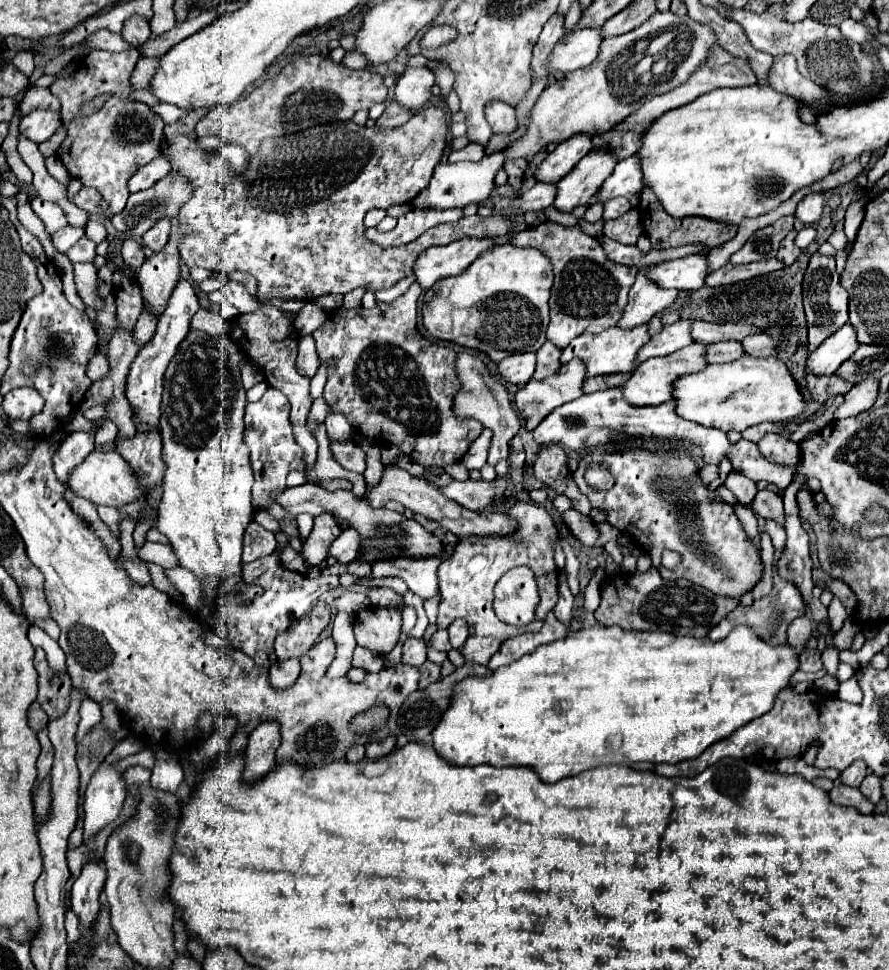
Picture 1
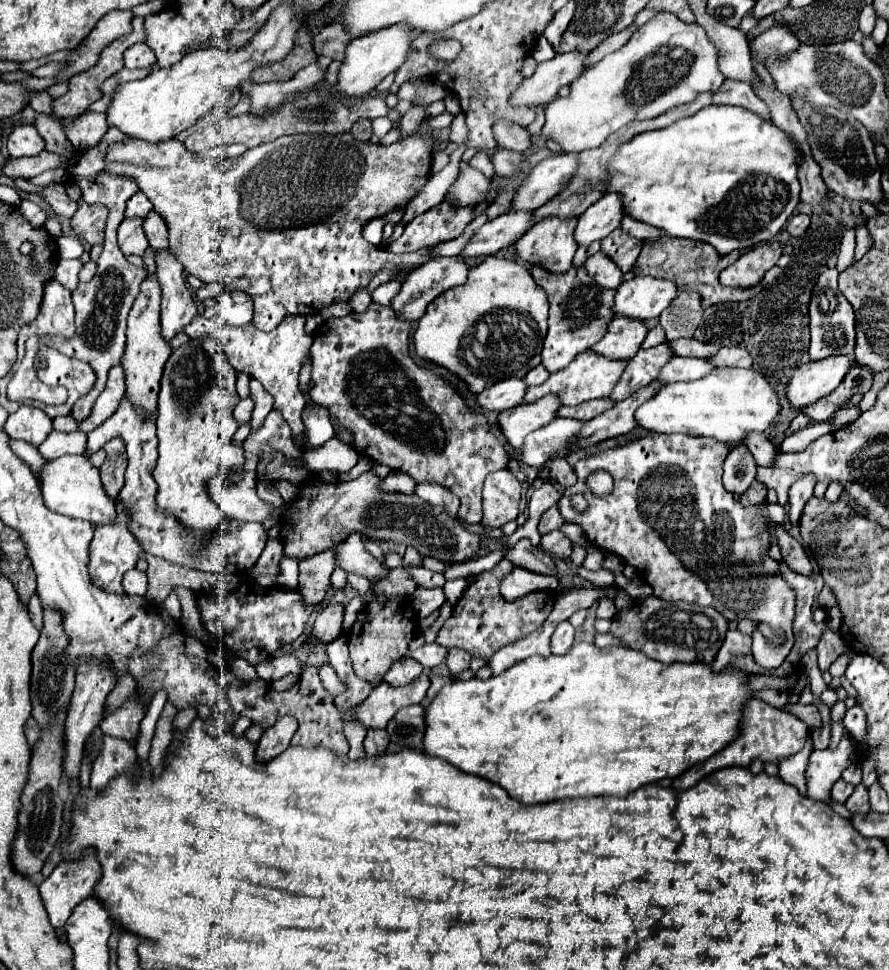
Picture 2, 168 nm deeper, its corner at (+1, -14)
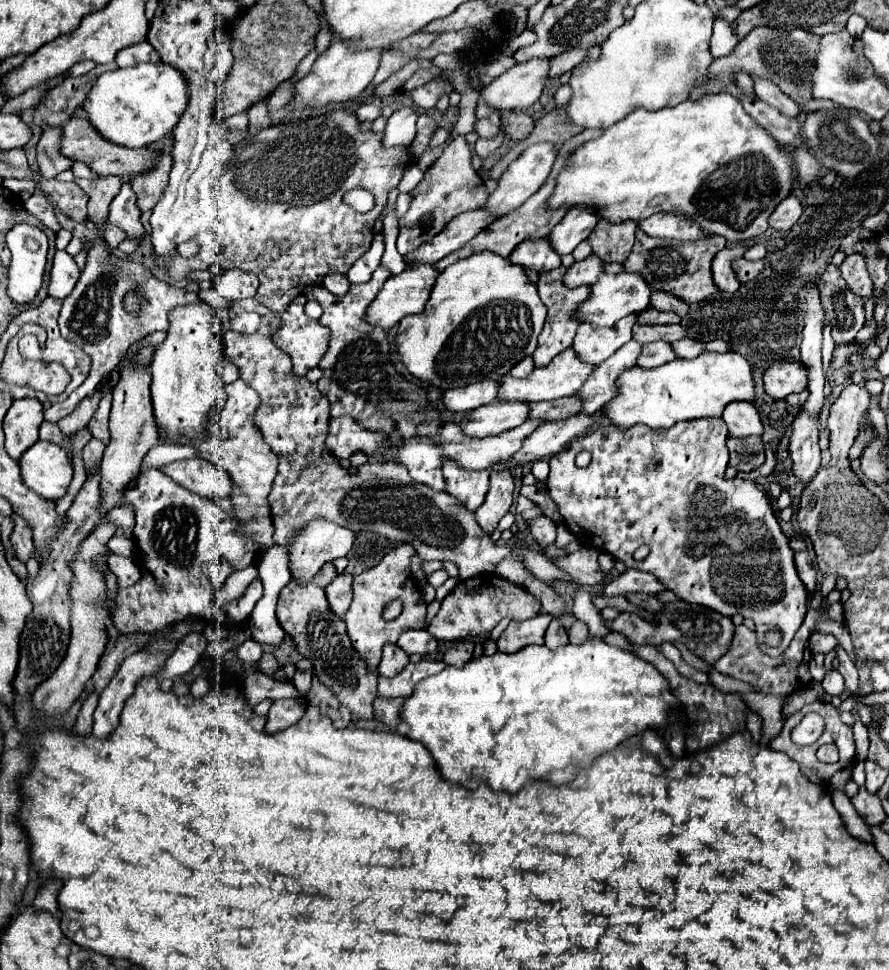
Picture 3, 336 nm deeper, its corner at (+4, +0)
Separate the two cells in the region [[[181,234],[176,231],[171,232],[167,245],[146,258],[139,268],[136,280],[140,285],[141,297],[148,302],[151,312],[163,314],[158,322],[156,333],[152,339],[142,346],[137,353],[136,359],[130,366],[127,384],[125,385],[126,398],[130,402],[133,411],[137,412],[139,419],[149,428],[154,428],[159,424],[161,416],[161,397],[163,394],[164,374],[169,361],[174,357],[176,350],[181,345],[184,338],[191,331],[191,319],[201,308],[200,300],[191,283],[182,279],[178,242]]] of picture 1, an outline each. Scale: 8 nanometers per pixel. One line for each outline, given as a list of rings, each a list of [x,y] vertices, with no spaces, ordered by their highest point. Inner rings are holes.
[[[171,232],[167,245],[146,258],[139,268],[136,280],[140,285],[141,297],[148,302],[151,312],[163,314],[173,290],[180,282],[182,271],[178,242],[181,234]]]
[[[181,278],[168,300],[163,317],[158,322],[156,333],[153,334],[152,339],[142,346],[142,349],[137,353],[136,359],[134,359],[130,366],[127,384],[125,385],[126,398],[130,402],[133,411],[137,412],[139,419],[149,428],[154,428],[159,424],[163,377],[169,361],[174,357],[176,350],[184,341],[189,331],[191,331],[191,319],[198,309],[201,308],[199,302],[200,300],[193,285]]]

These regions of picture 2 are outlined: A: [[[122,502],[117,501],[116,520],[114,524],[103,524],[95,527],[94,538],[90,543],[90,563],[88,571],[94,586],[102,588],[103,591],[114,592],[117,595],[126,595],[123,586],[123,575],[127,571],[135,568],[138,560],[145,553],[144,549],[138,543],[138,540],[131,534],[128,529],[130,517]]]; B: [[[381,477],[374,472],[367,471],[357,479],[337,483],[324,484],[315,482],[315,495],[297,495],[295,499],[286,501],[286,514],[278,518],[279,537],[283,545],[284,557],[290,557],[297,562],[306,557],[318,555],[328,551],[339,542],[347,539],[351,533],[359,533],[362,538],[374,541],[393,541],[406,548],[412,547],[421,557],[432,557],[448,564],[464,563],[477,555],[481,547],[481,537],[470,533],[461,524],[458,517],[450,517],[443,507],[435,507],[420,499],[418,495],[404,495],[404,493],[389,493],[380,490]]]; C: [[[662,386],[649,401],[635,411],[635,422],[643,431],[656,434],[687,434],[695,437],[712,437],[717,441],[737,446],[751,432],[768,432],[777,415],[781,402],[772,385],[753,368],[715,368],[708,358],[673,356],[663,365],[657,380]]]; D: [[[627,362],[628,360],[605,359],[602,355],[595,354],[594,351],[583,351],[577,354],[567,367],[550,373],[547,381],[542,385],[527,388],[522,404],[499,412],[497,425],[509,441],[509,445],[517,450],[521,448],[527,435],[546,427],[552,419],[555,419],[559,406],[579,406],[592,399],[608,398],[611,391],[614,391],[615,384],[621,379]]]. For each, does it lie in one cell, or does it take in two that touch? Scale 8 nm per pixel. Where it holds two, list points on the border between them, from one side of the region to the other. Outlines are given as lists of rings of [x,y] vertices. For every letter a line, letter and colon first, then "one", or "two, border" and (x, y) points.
A: one
B: one
C: two, border (715, 368), (694, 380), (675, 381), (662, 385)
D: two, border (522, 404), (533, 402), (551, 393), (558, 398), (560, 405)

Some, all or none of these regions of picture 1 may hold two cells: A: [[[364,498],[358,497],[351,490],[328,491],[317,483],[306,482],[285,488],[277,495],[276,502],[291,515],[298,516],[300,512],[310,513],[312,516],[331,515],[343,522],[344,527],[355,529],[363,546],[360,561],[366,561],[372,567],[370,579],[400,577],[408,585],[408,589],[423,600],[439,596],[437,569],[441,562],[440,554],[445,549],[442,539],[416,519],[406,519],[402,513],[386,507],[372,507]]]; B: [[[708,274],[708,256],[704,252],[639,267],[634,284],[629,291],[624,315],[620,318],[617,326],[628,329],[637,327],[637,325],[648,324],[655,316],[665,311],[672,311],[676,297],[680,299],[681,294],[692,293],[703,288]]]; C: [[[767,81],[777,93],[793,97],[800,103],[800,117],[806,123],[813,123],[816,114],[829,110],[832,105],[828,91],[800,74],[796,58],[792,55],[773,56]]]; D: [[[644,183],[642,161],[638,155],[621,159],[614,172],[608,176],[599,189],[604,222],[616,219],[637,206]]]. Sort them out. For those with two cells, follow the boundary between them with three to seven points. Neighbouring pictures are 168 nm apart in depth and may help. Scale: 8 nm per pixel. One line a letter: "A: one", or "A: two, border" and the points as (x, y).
A: two, border (439, 556), (391, 557), (375, 561), (372, 565)
B: two, border (654, 265), (646, 275), (661, 287), (676, 288), (681, 293)
C: one
D: two, border (602, 201), (614, 196), (624, 196), (633, 207)

